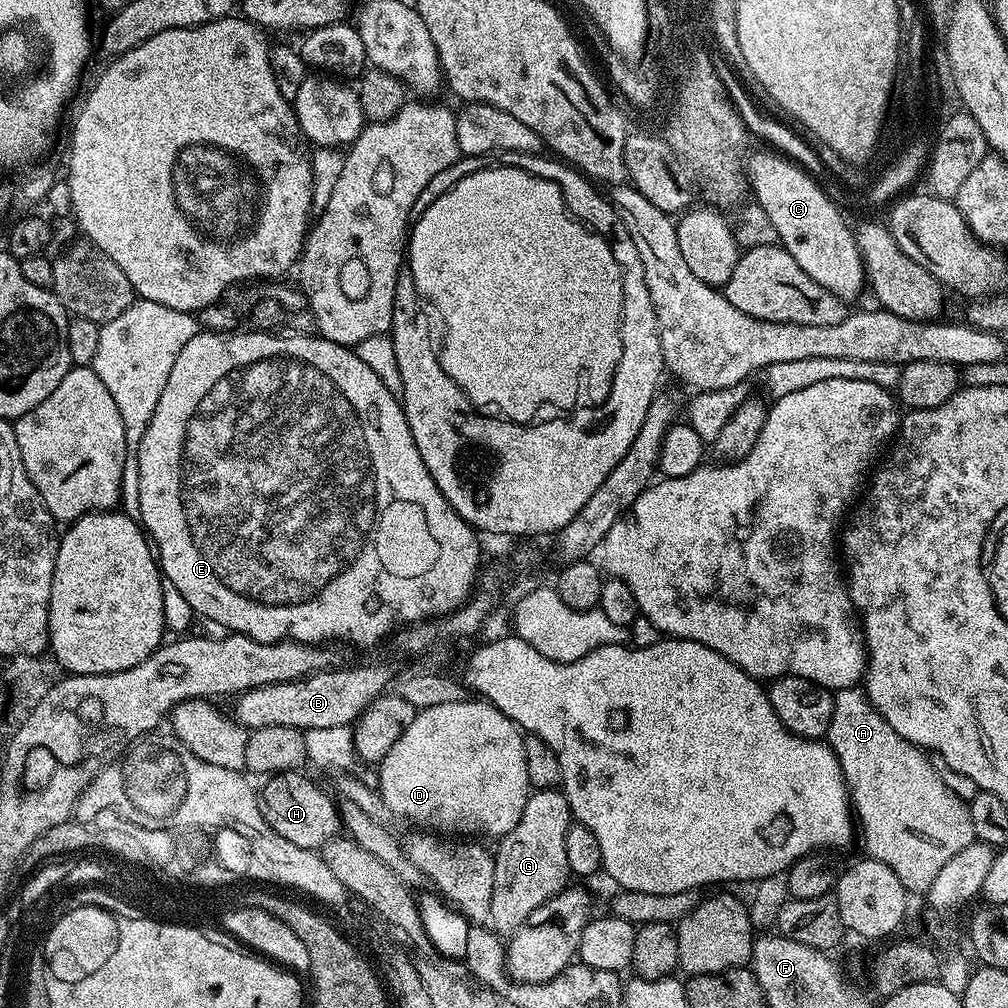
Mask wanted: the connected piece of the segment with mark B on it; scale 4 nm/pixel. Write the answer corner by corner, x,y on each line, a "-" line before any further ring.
364,664
358,668
341,666
326,672
315,672
303,680
291,680
252,688
235,697
237,724
251,730
262,726
290,726
307,730
323,730
329,726
352,726
364,713
366,706
389,691
394,671
388,664

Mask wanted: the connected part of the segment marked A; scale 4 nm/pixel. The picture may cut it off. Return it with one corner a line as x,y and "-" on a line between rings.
859,687
842,688
835,693
826,743
842,766
848,798
858,821
858,836
864,839
863,855
890,866
909,894
927,893
942,866
946,866
946,862
950,862
958,850
976,840
967,803
963,799
960,801
952,793
951,786
936,773
935,766
927,760
929,757
925,749
917,748
902,738
902,734
898,734
898,730
894,730
894,726
882,718
880,711

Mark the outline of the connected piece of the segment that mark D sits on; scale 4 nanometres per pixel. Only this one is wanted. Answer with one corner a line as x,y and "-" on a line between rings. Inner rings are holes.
469,698
462,702
446,702
446,706
421,708
417,711
414,722
410,722
410,726
406,726
406,730
398,738
398,742
394,742
394,746
390,746
390,750
379,762
380,784
378,783
378,791
380,797
386,802
386,806
390,806
393,817
399,818
401,816
402,819
417,824
420,827
417,829
431,830
436,834
451,834
456,838
484,838
480,836
503,838
510,830
514,830
514,826
518,826
518,818
522,818
522,810
530,795
530,785
526,774
524,737
525,733
517,724
510,718
506,718
506,714
499,712
493,704
483,698

